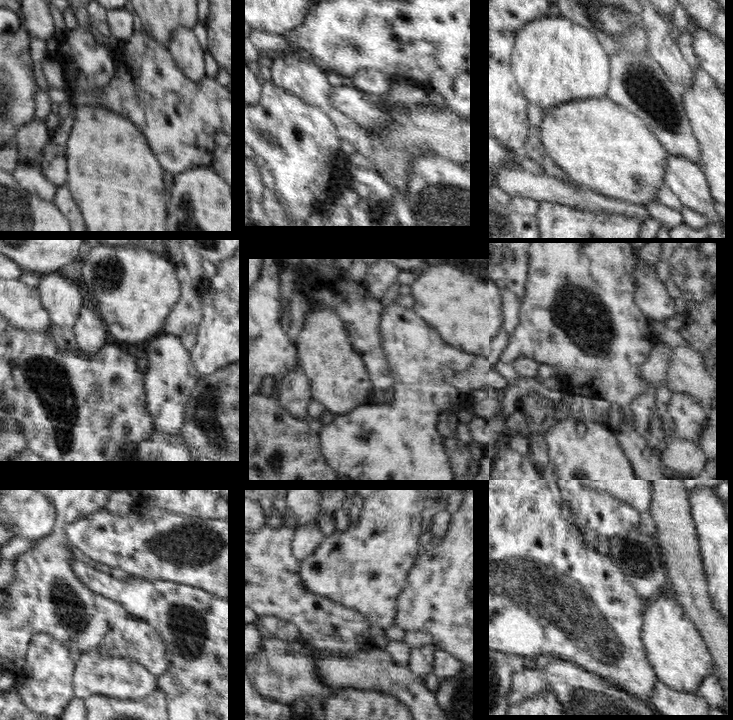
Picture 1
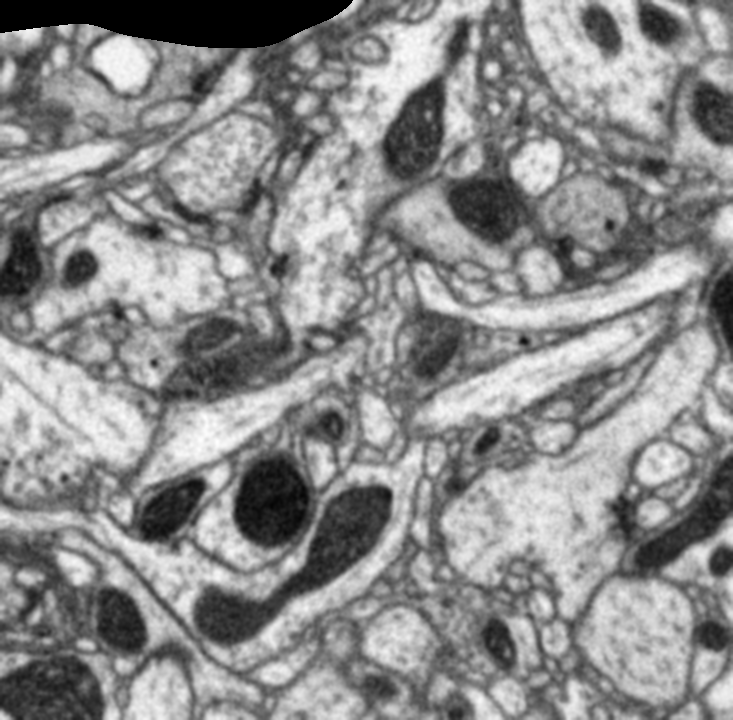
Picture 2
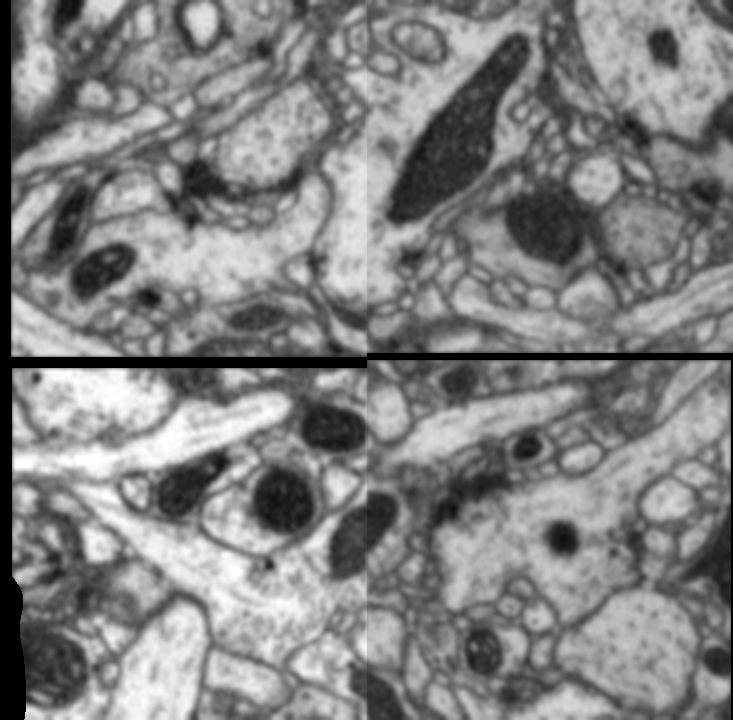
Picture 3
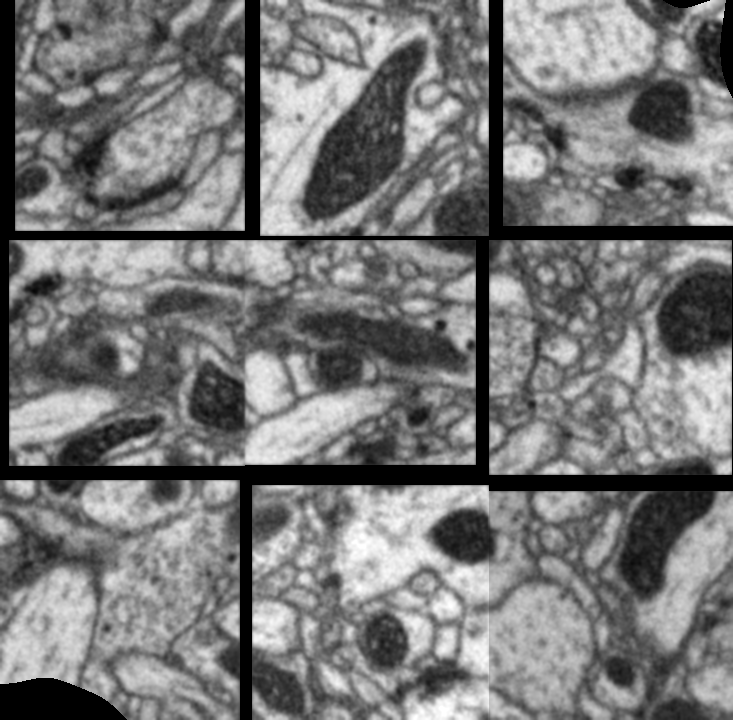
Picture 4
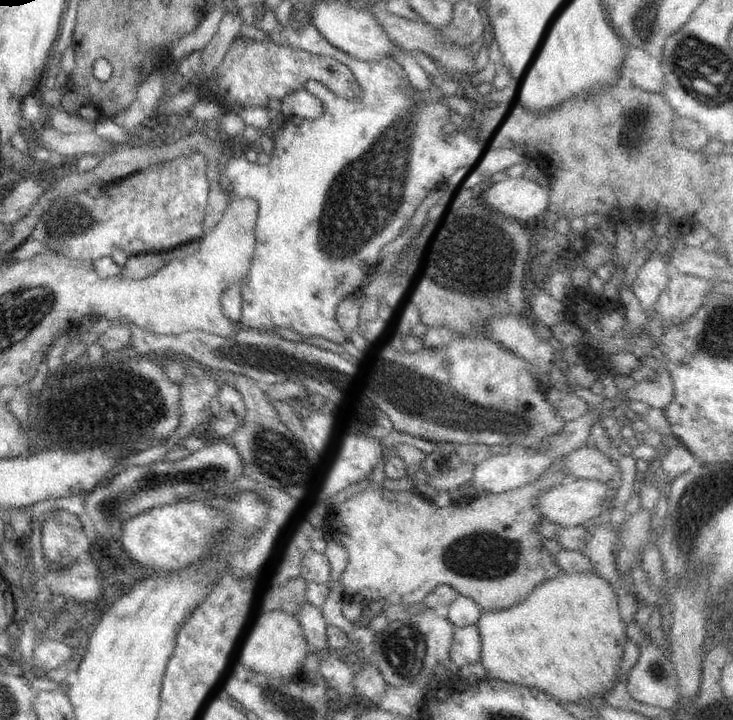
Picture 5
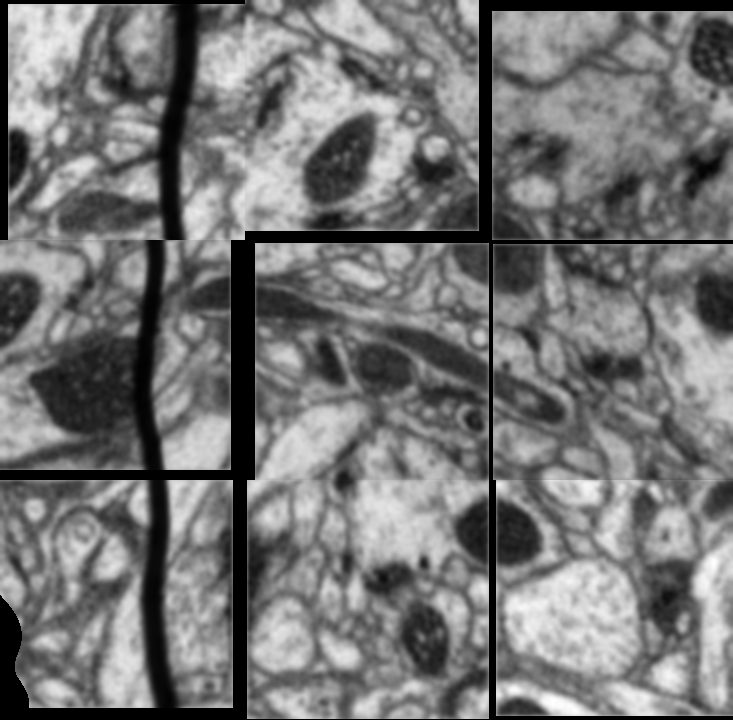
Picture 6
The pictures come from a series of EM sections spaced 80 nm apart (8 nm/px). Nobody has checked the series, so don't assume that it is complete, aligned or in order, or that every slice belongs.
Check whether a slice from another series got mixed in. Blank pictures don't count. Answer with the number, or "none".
1

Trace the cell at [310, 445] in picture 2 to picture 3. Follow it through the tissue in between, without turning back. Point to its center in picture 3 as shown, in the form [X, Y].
[338, 484]

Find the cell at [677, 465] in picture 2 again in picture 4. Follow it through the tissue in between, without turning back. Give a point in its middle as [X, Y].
[560, 500]

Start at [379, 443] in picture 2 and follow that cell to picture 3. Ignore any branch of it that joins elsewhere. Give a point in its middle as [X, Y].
[381, 408]

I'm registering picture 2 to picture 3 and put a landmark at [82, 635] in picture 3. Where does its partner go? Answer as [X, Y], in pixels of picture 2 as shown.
[90, 657]

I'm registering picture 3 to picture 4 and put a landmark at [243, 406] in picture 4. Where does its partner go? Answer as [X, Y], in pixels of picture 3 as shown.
[348, 431]

